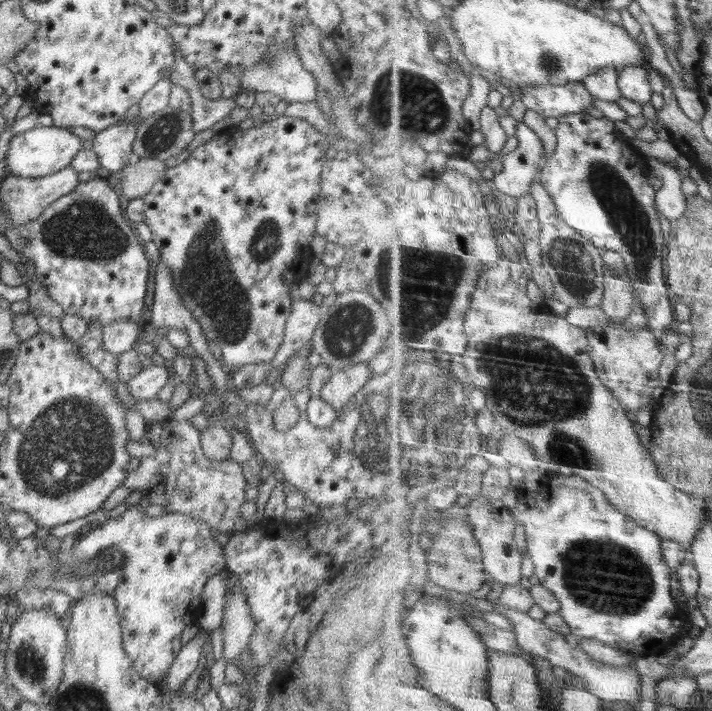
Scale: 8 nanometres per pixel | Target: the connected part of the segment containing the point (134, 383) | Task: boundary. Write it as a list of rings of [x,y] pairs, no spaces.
[[[157,361],[149,368],[143,368],[130,382],[127,382],[128,392],[137,401],[156,399],[158,392],[172,379],[170,368]]]

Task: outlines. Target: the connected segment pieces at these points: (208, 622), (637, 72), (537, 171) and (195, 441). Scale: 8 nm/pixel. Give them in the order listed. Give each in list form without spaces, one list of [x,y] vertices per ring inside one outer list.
[[[222,574],[210,577],[202,591],[203,612],[198,619],[198,628],[213,631],[220,627],[223,606],[226,602],[227,580]]]
[[[628,67],[621,71],[619,85],[623,97],[644,105],[651,102],[656,92],[650,84],[648,71],[648,67]]]
[[[520,122],[516,137],[519,140],[517,149],[504,156],[503,171],[495,175],[493,182],[503,193],[519,199],[521,196],[532,195],[531,186],[534,182],[540,181],[541,170],[549,161],[549,158],[545,155],[545,146],[542,139],[528,124]]]
[[[159,420],[150,429],[146,427],[146,432],[140,441],[135,442],[128,438],[126,443],[126,452],[133,458],[138,458],[134,464],[131,477],[124,481],[124,487],[133,491],[142,492],[144,498],[148,499],[151,505],[160,506],[168,513],[180,513],[190,515],[196,519],[208,523],[208,526],[214,531],[228,532],[232,526],[245,515],[246,504],[246,486],[248,482],[243,476],[241,465],[234,461],[214,462],[209,460],[202,451],[201,433],[190,420]]]

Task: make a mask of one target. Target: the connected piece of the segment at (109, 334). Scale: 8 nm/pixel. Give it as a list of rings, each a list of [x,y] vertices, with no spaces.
[[[116,319],[103,326],[103,345],[117,357],[132,349],[138,339],[138,325],[131,320]]]

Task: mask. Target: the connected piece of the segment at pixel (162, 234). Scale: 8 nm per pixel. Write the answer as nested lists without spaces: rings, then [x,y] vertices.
[[[279,115],[278,118],[275,120],[268,121],[268,126],[266,123],[263,123],[260,127],[251,127],[248,129],[234,130],[234,134],[230,134],[228,138],[224,138],[224,136],[217,136],[216,129],[215,129],[215,136],[209,142],[205,144],[199,145],[197,148],[190,152],[188,158],[186,158],[183,162],[172,166],[171,168],[167,168],[165,173],[160,177],[160,180],[156,181],[156,184],[150,189],[150,192],[144,196],[143,201],[145,204],[144,214],[145,220],[144,222],[149,226],[151,233],[152,233],[152,241],[155,242],[158,250],[160,251],[160,261],[164,264],[167,264],[172,271],[173,276],[173,283],[176,289],[176,292],[181,296],[182,302],[184,306],[191,312],[191,315],[194,317],[194,320],[198,322],[201,326],[204,336],[207,340],[214,342],[216,345],[220,347],[221,355],[221,362],[224,365],[225,369],[229,370],[230,372],[244,366],[245,364],[260,364],[260,363],[268,363],[270,362],[276,354],[276,351],[280,348],[282,341],[284,340],[284,331],[285,331],[285,324],[286,319],[290,316],[290,307],[292,304],[293,299],[290,297],[290,286],[299,282],[301,276],[303,274],[308,273],[309,270],[309,261],[310,261],[310,254],[311,254],[311,243],[314,239],[314,231],[316,228],[316,221],[318,218],[318,207],[317,202],[319,201],[321,195],[321,180],[320,175],[324,166],[324,163],[328,160],[326,159],[326,153],[330,148],[328,143],[328,139],[326,139],[325,132],[320,132],[314,129],[313,125],[310,125],[308,121],[305,119],[300,119],[298,117],[292,117],[287,115]]]

